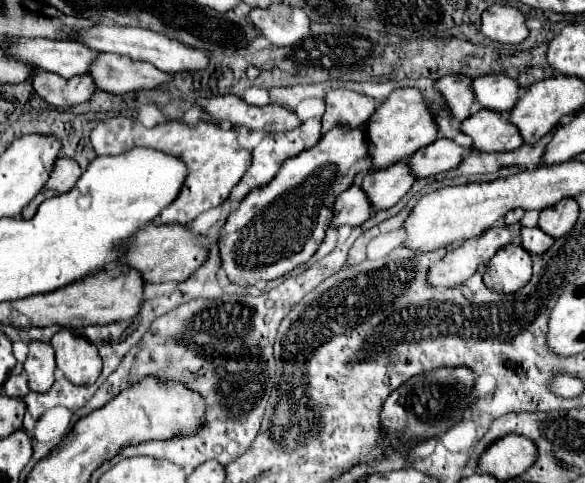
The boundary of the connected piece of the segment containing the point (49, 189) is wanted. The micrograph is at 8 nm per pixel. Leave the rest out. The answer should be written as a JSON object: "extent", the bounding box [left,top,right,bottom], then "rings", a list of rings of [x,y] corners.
{"extent":[22,158,82,220],"rings":[[[58,158],[56,164],[54,164],[54,170],[48,178],[48,182],[44,184],[44,188],[36,194],[36,198],[22,210],[22,218],[28,220],[36,214],[36,208],[40,206],[40,202],[44,202],[46,198],[52,198],[52,196],[58,196],[58,194],[64,194],[68,190],[72,190],[80,178],[82,170],[78,166],[76,160],[72,158]]]}

